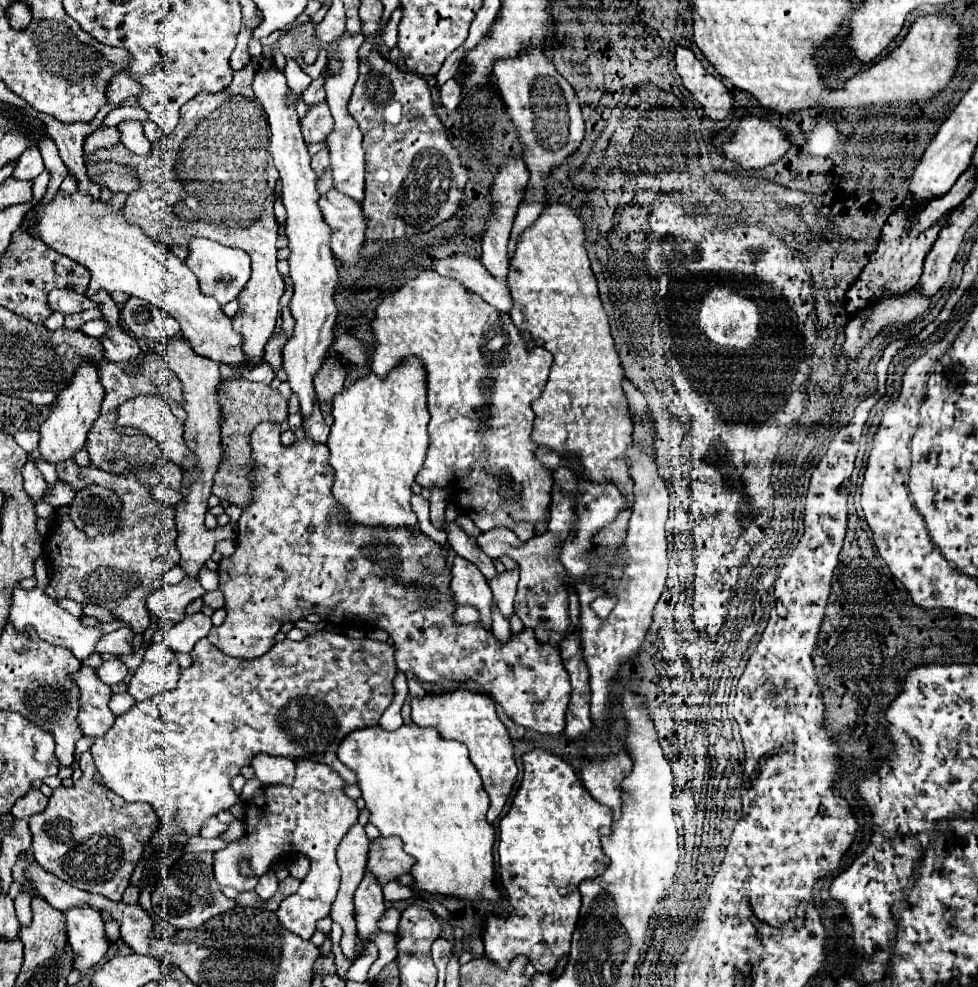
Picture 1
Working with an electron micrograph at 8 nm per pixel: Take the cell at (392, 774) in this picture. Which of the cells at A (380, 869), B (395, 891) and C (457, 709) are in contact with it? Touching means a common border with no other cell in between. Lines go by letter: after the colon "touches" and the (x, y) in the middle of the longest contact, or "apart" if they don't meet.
A: touches (402, 848)
B: touches (413, 890)
C: touches (468, 759)

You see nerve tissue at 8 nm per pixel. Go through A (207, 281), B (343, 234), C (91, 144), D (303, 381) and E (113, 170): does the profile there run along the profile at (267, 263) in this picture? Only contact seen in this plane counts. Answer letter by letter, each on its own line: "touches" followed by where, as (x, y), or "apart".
A: touches (232, 247)
B: apart
C: touches (104, 148)
D: touches (268, 124)
E: touches (124, 167)

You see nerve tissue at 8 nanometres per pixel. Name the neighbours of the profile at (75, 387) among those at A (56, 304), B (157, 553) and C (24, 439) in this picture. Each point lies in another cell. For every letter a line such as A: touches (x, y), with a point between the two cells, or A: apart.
A: apart
B: touches (65, 460)
C: touches (39, 438)

